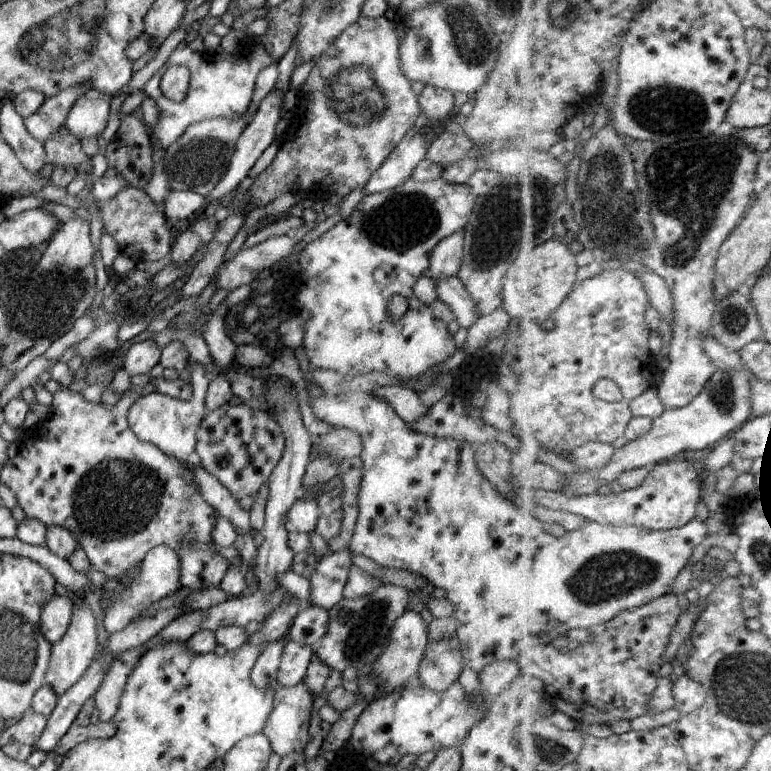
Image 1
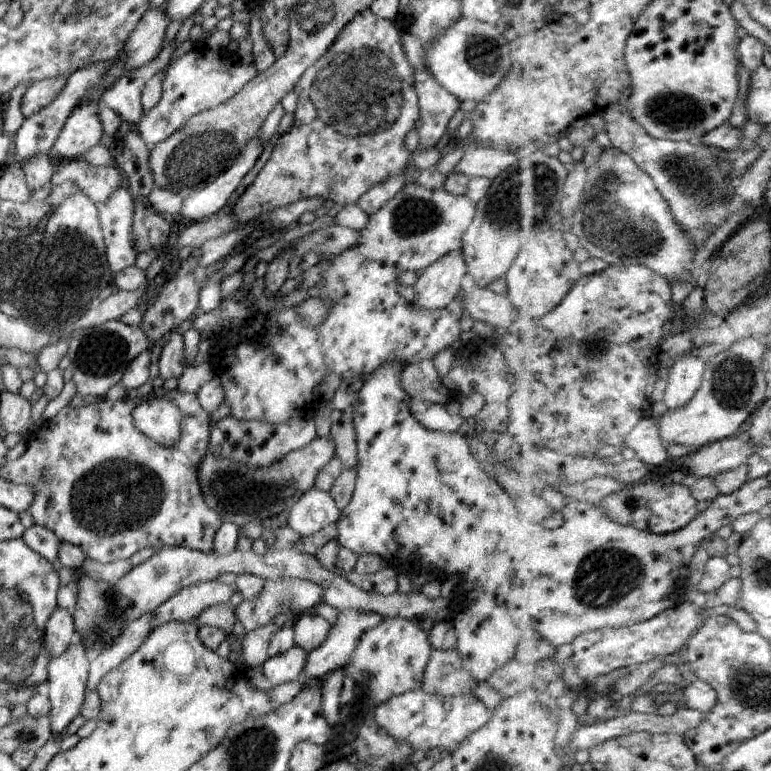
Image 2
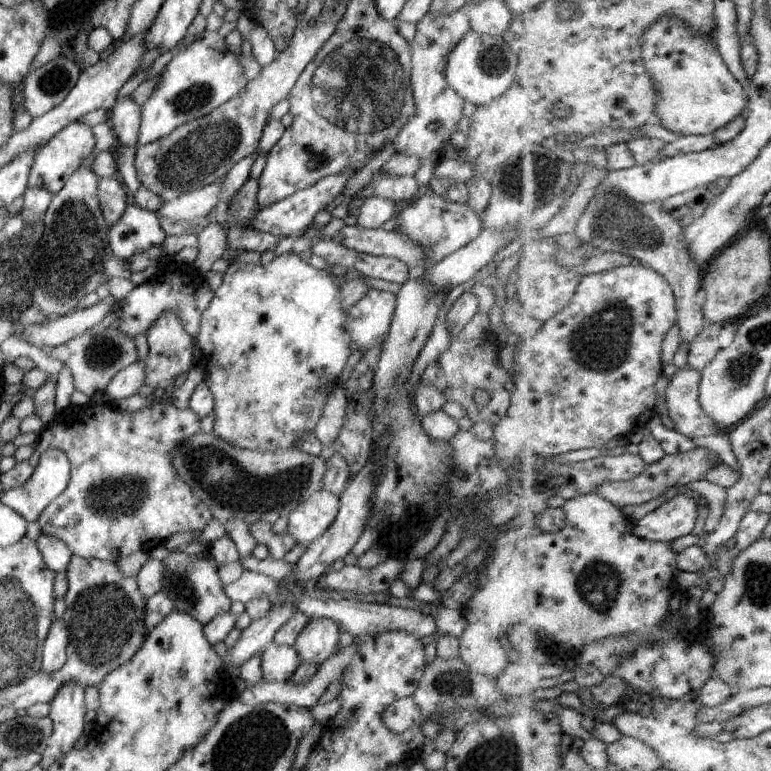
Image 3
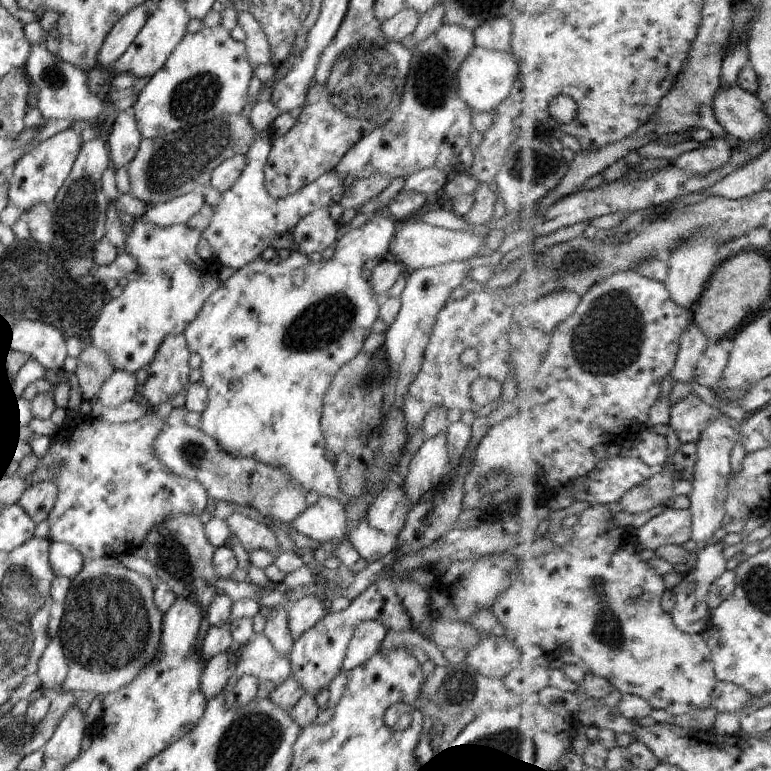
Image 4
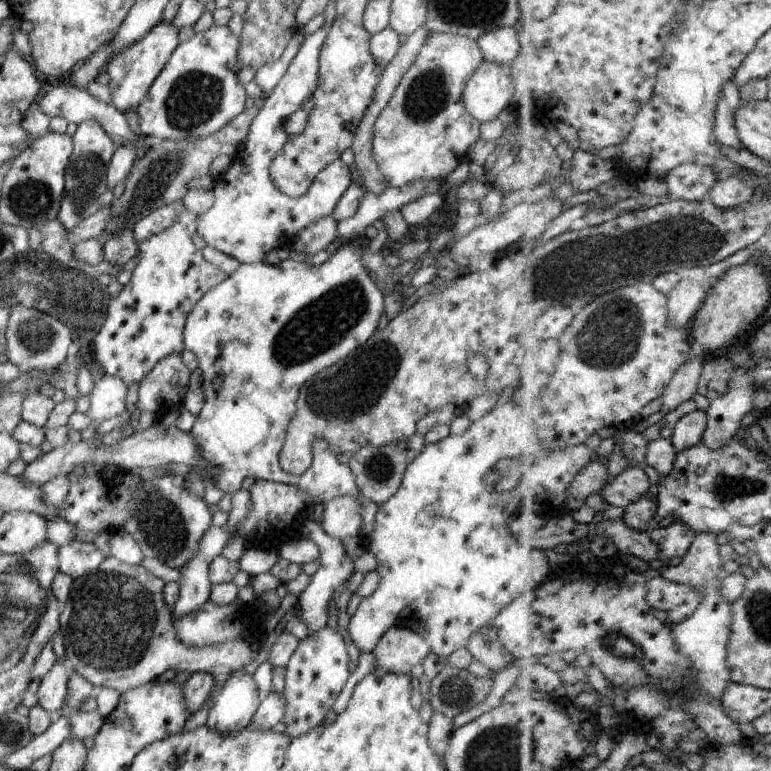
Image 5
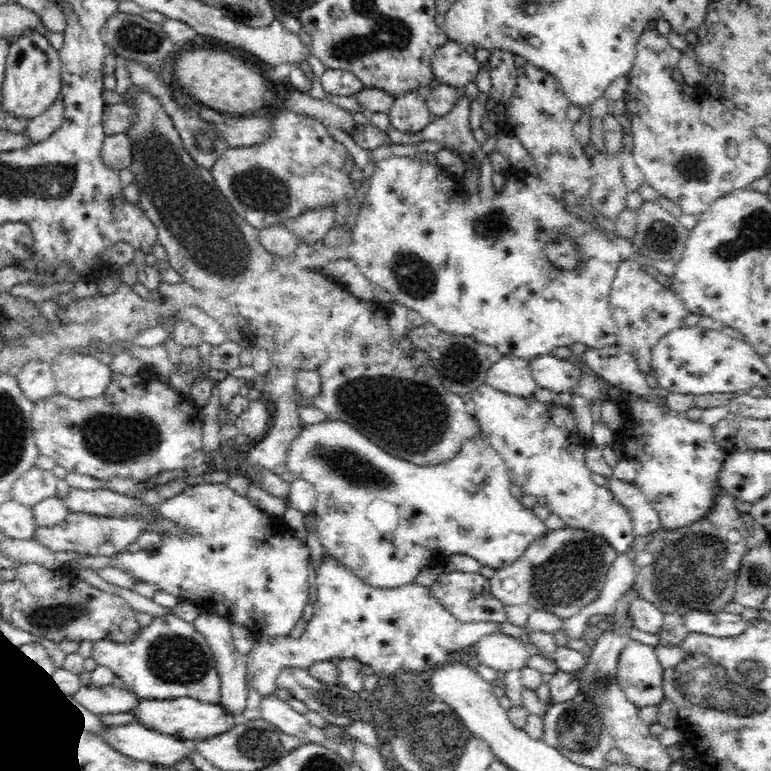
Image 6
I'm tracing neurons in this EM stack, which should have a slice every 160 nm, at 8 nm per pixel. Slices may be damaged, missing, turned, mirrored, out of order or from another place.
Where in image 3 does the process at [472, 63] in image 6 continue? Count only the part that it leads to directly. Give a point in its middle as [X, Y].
[678, 517]

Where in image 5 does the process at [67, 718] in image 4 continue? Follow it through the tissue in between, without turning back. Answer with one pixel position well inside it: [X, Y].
[67, 760]

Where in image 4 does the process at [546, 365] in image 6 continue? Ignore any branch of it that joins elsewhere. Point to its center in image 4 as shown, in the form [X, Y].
[304, 613]

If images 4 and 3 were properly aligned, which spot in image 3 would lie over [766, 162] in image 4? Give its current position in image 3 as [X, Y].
[766, 162]

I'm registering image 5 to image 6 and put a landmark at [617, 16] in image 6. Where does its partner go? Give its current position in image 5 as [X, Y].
[667, 719]

